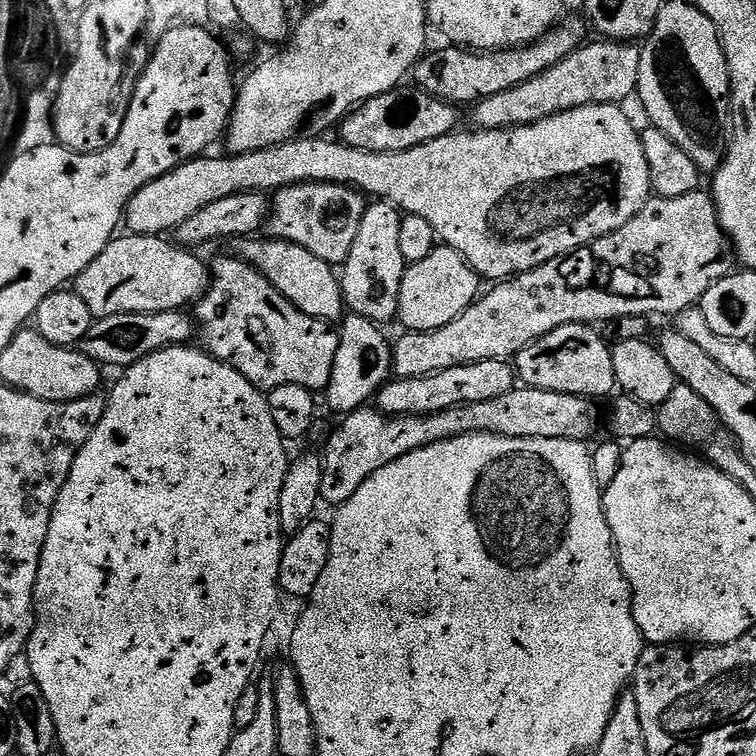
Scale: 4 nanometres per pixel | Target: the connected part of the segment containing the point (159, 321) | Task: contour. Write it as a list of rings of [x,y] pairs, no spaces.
[[[176,309],[150,314],[103,316],[93,323],[86,338],[78,345],[79,351],[86,353],[91,360],[105,367],[107,365],[118,368],[128,367],[158,349],[182,346],[193,341],[198,332],[198,325],[195,317],[191,313],[186,313],[187,311]]]

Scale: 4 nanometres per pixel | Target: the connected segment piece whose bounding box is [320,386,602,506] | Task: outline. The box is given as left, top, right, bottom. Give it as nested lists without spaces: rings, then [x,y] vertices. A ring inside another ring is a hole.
[[[517,386],[510,390],[510,394],[502,394],[502,398],[494,398],[490,402],[474,402],[463,404],[450,410],[435,412],[433,416],[386,416],[383,412],[372,406],[360,408],[357,412],[349,412],[336,428],[332,436],[332,457],[324,460],[324,481],[320,495],[325,505],[339,506],[344,504],[358,491],[358,486],[374,474],[374,470],[382,470],[390,462],[402,458],[427,444],[446,442],[452,438],[474,434],[475,432],[489,432],[506,438],[562,438],[563,440],[591,441],[596,427],[601,427],[602,420],[592,416],[592,408],[587,399],[574,394],[562,394],[550,390],[538,390],[527,386]]]

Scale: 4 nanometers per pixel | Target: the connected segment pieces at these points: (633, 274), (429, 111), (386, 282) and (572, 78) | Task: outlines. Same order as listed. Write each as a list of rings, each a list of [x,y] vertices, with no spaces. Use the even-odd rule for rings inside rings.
[[[707,191],[682,194],[682,198],[656,196],[622,230],[598,238],[590,246],[590,253],[600,264],[609,268],[608,276],[600,280],[600,288],[576,288],[572,292],[572,268],[563,259],[551,260],[534,270],[499,281],[488,293],[476,299],[454,322],[433,332],[408,332],[392,349],[392,371],[397,377],[429,376],[454,366],[473,364],[483,360],[508,360],[538,338],[567,324],[600,326],[627,316],[672,316],[683,314],[687,308],[699,305],[702,294],[724,276],[734,271],[734,249],[724,235],[716,204]]]
[[[401,86],[378,98],[365,100],[348,113],[338,125],[339,139],[351,148],[367,152],[401,152],[426,142],[434,142],[457,131],[460,120],[457,105],[448,104],[437,96],[415,86]]]
[[[369,203],[362,214],[362,226],[358,226],[358,238],[354,238],[354,246],[350,246],[350,254],[339,273],[347,311],[381,326],[395,321],[400,314],[400,291],[406,267],[398,239],[401,215],[393,204]]]
[[[632,42],[585,43],[574,54],[562,58],[558,66],[550,66],[538,78],[514,86],[514,90],[502,90],[494,98],[481,100],[471,109],[472,120],[477,129],[517,128],[574,110],[587,104],[623,105],[628,95],[633,95],[638,86],[640,48]]]

